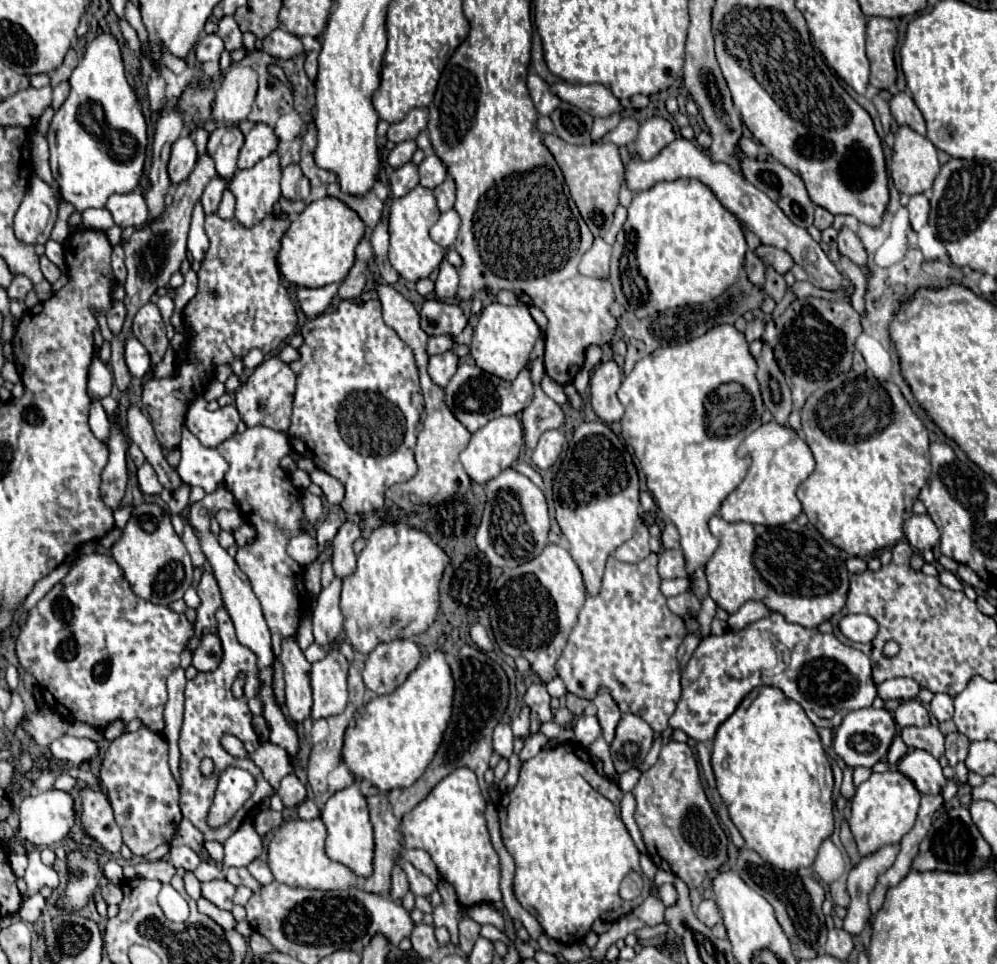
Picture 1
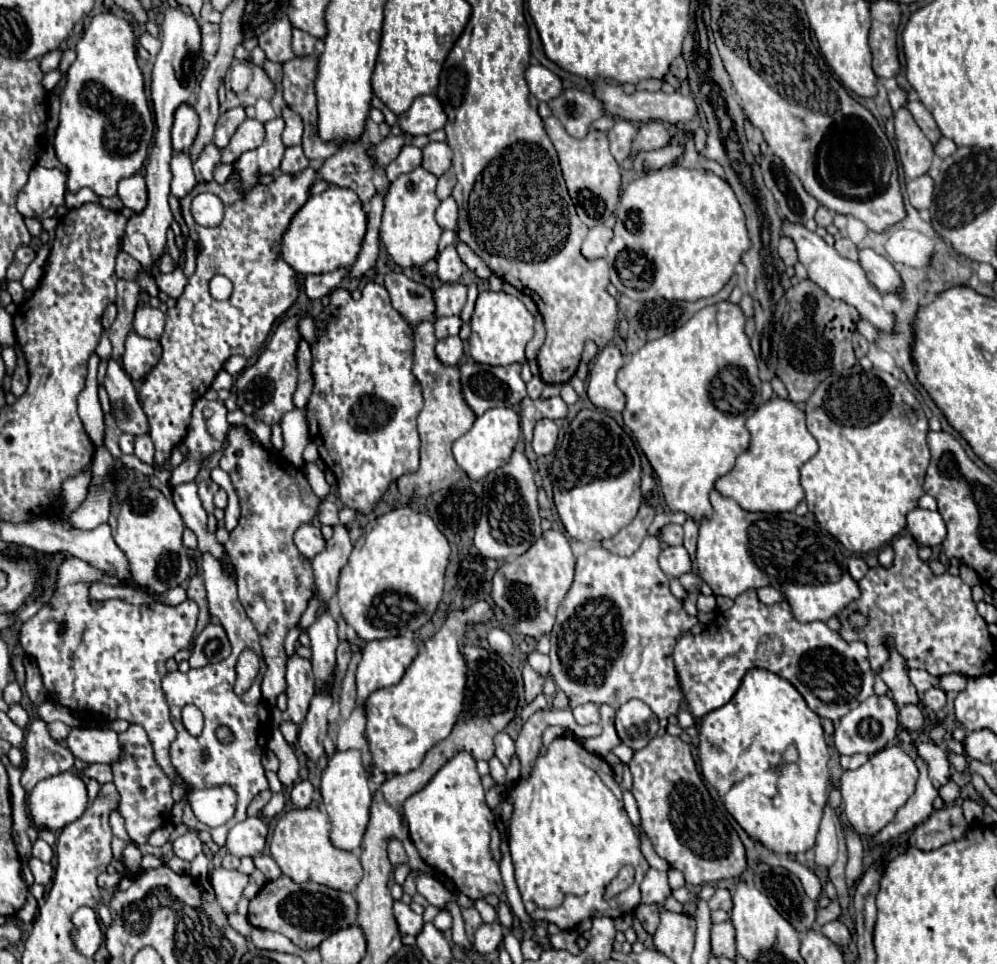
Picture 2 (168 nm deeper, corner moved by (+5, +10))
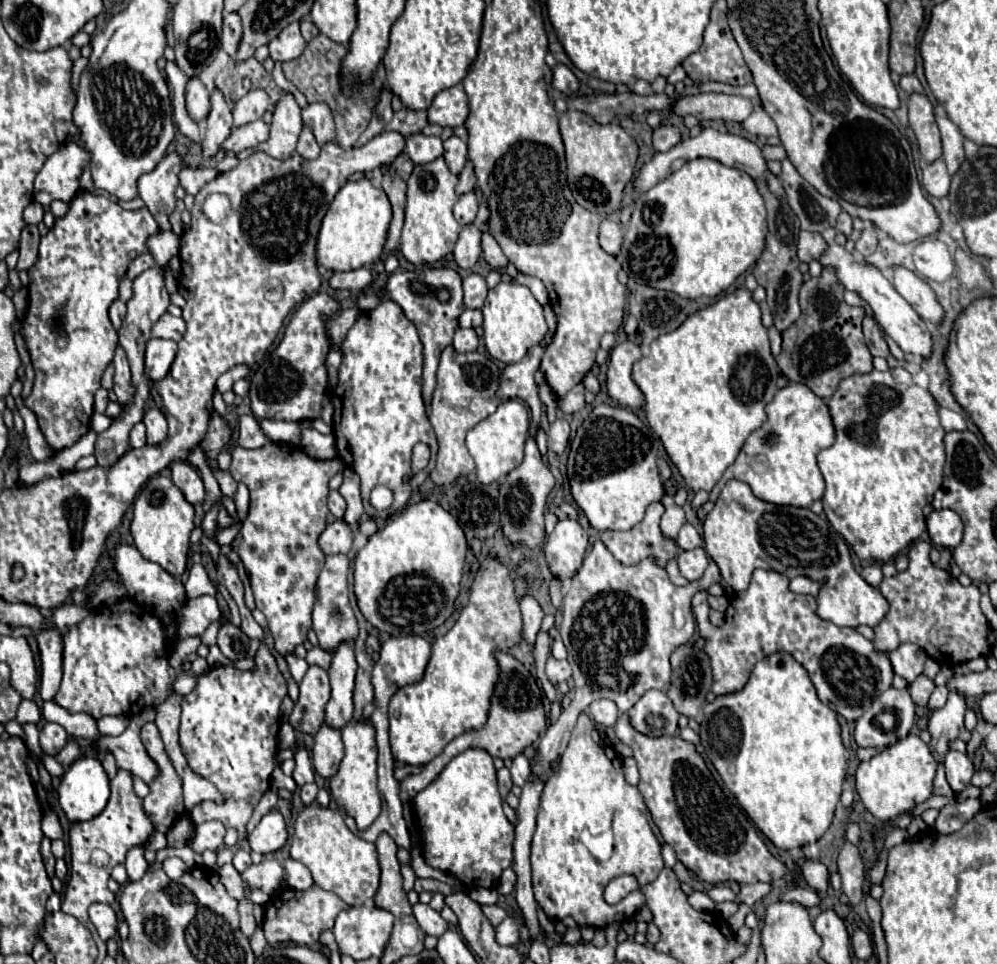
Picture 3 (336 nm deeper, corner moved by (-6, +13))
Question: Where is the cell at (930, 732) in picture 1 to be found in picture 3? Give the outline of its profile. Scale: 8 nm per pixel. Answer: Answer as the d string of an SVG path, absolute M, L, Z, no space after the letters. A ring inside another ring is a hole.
M921 675L921 677L919 677L919 679L909 687L913 703L915 703L917 707L927 707L927 705L929 705L929 697L931 697L933 689L935 689L935 683L933 683L929 677Z

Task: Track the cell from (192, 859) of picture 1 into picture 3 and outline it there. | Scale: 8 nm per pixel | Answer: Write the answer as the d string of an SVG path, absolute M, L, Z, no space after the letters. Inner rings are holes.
M207 821L207 823L195 825L189 847L195 853L203 853L205 849L217 851L223 845L223 835L225 835L225 827L219 821Z

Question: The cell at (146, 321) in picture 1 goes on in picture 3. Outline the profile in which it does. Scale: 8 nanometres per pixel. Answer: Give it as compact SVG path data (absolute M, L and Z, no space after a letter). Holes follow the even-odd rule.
M163 313L151 329L153 337L171 339L171 341L179 341L183 337L183 333L185 333L185 321L179 317L173 317L171 313Z

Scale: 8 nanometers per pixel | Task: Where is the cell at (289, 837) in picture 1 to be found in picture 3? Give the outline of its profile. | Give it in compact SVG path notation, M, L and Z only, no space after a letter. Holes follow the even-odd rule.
M319 805L303 807L295 821L289 851L291 859L301 861L311 871L315 885L327 891L335 891L347 905L363 905L375 897L379 887L379 863L375 845L351 833L339 811Z

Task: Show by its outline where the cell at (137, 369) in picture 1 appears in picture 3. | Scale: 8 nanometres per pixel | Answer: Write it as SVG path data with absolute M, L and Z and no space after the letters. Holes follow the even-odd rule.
M149 339L147 341L147 351L145 351L145 373L153 379L159 381L163 375L167 375L173 359L177 353L177 343L167 341L167 339Z

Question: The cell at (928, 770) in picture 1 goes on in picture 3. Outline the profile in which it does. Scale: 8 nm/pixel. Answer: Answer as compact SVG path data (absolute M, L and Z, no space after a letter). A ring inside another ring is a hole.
M959 751L947 753L945 775L947 775L947 781L955 793L961 793L969 785L973 773L975 773L975 767L965 753L959 753Z

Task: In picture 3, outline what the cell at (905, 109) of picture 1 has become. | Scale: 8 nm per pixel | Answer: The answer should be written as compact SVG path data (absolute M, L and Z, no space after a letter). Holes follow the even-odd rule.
M937 117L937 125L941 131L941 143L943 143L943 161L947 163L947 169L951 175L959 169L963 163L963 135L955 127L955 123L949 121L949 117Z

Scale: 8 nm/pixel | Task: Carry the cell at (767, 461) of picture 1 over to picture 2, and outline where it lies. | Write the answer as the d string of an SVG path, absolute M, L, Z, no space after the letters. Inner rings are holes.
M774 396L748 418L746 428L752 436L750 448L736 458L734 468L724 474L724 478L716 480L716 490L722 496L734 498L744 510L750 512L792 512L804 500L804 488L800 486L800 466L818 452L818 444L806 428L806 414L792 400Z

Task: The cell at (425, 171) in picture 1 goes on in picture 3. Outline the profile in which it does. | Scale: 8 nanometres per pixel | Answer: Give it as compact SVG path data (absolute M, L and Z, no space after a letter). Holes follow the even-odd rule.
M451 135L451 137L443 143L443 147L445 147L443 159L445 159L449 171L457 175L457 173L463 169L465 161L467 161L467 145L465 145L465 141L461 141L459 137Z

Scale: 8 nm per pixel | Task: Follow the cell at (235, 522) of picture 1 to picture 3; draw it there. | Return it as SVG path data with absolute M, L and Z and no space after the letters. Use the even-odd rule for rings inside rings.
M219 469L219 471L215 473L215 479L217 479L219 487L221 487L221 493L223 493L225 497L233 499L233 497L235 497L235 493L237 493L237 483L231 479L229 471L221 471L221 469Z

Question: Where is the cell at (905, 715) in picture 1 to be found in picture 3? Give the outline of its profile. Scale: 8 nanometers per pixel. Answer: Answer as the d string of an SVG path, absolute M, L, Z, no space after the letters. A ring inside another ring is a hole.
M903 643L889 653L889 661L893 665L895 675L903 677L907 685L911 685L923 673L925 659L927 659L927 653L913 643Z

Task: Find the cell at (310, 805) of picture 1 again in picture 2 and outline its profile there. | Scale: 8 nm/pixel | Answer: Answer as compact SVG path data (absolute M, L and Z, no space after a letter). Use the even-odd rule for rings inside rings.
M302 780L298 782L294 788L292 788L292 804L298 806L298 808L308 808L310 802L312 802L312 784L308 780Z

